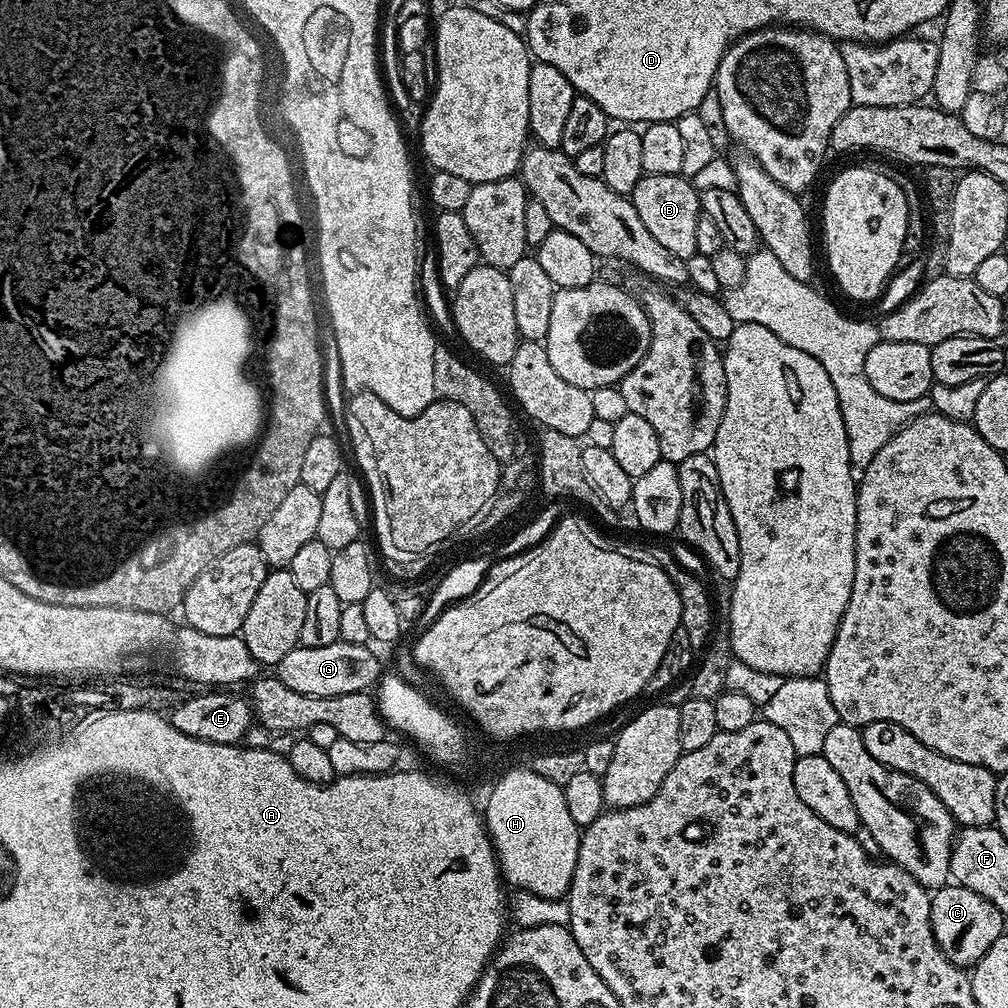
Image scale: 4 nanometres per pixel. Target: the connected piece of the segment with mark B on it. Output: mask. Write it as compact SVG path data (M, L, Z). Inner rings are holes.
M645 174L634 186L630 194L634 210L638 210L638 218L646 225L646 230L668 247L678 258L689 260L696 253L694 230L698 227L698 218L702 215L700 210L700 193L691 179L683 175Z

